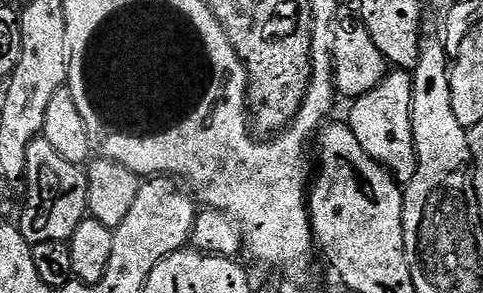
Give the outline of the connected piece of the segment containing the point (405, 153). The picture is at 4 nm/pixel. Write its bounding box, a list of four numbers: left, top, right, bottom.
[347,69,417,185]

